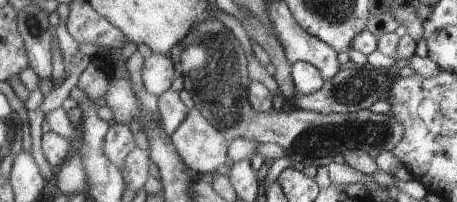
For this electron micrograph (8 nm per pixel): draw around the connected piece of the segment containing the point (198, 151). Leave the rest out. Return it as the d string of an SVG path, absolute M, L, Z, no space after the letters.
M192 108L181 125L170 135L174 149L188 169L214 175L221 165L230 165L225 135Z

